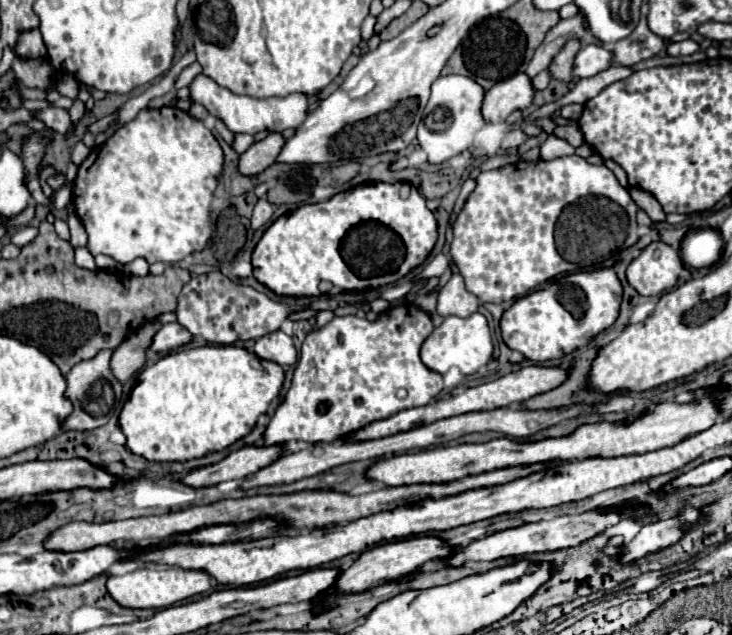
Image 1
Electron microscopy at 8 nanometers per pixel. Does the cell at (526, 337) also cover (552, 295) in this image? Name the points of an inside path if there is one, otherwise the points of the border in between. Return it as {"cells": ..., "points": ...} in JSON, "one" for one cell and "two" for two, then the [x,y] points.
{"cells":"one","points":[[532,332],[551,325]]}

